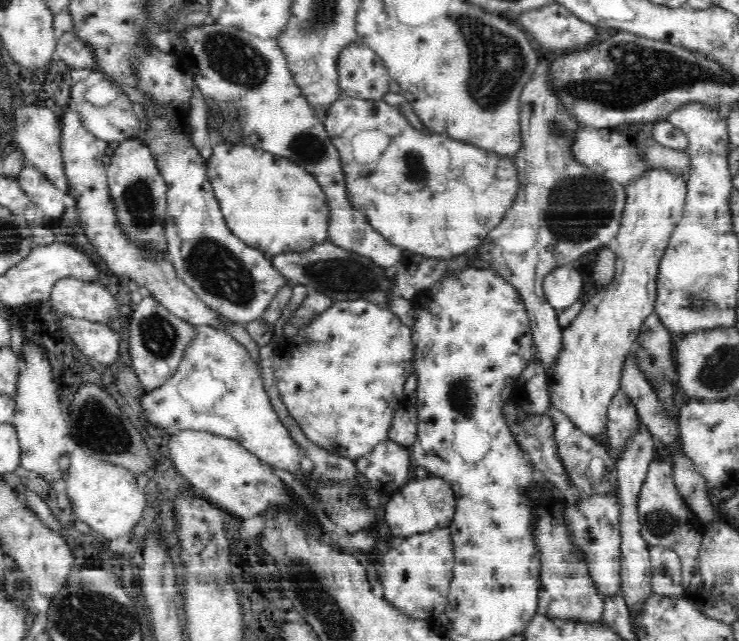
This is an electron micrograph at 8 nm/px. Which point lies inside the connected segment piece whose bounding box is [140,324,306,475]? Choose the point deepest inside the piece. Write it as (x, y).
(216, 388)

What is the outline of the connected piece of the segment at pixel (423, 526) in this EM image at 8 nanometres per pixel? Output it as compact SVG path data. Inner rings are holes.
M424 476L410 481L389 500L385 505L385 520L392 539L400 540L418 533L449 528L456 507L456 493L451 484L438 477Z

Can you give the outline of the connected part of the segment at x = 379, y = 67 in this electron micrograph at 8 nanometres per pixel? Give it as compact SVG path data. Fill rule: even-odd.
M364 42L352 43L338 59L339 84L348 97L382 99L391 81L383 60Z

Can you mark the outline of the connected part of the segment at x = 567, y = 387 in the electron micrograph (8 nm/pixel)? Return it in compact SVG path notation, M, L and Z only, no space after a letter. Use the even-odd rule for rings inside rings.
M654 169L644 179L638 179L636 183L625 187L629 200L625 206L621 228L612 246L617 257L614 277L608 285L597 287L596 294L586 301L570 327L565 329L565 348L560 363L557 364L557 371L549 376L550 394L553 408L564 412L586 434L598 436L605 432L607 409L621 389L625 364L634 350L634 344L641 334L641 327L646 318L655 312L660 264L686 207L687 183L686 179L676 179L664 171Z

